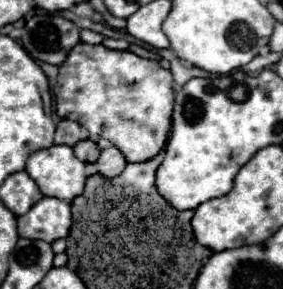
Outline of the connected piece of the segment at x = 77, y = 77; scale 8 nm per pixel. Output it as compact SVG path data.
M78 43L66 61L60 65L58 87L56 93L56 111L62 119L70 119L80 123L90 131L90 135L100 135L114 143L122 155L130 163L140 163L158 155L158 151L166 145L170 125L172 125L172 105L174 105L174 89L172 89L172 73L162 69L158 61L142 59L132 51L112 51L104 45L86 45Z

